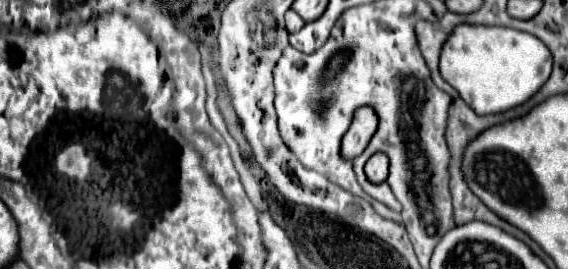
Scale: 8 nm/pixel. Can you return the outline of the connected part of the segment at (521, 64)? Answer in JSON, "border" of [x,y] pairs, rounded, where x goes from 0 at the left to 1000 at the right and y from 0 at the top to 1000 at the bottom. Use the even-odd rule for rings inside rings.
{"border":[[[810,89],[785,149],[775,201],[778,290],[799,320],[813,372],[845,431],[901,409],[947,342],[972,268],[968,186],[937,126],[884,97]]]}

